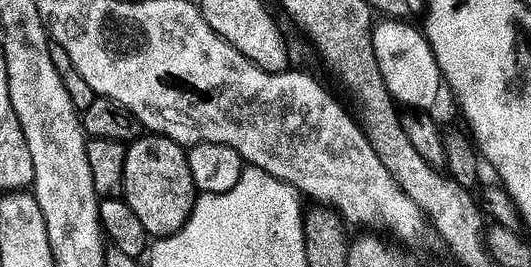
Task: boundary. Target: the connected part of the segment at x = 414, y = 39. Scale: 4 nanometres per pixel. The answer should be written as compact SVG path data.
M385 18L380 22L375 24L372 40L382 77L386 81L386 89L401 108L432 109L440 99L442 76L428 36L419 26L408 21Z

